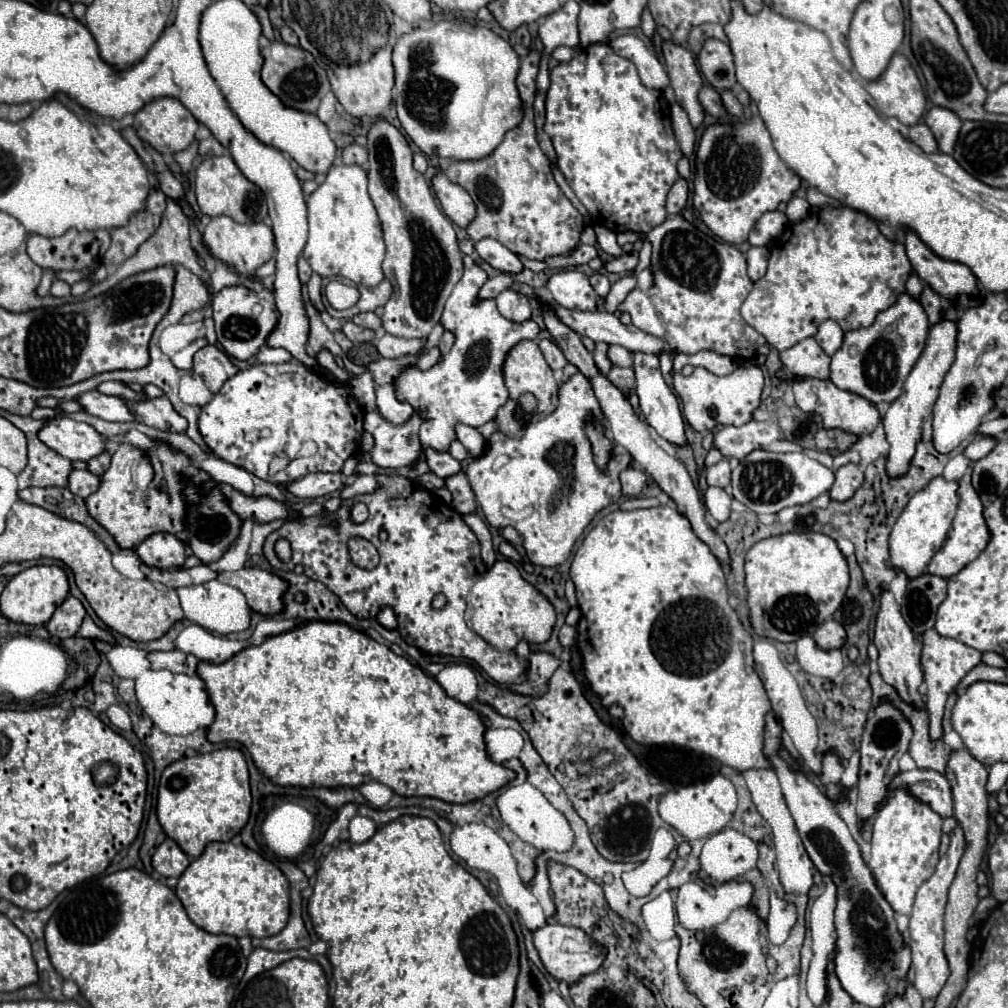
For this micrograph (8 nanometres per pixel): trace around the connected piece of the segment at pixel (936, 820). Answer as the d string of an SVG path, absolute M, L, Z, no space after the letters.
M892 789L888 793L886 803L872 817L872 851L868 867L892 909L910 915L918 887L934 873L938 863L942 817L926 803L918 801L908 789Z

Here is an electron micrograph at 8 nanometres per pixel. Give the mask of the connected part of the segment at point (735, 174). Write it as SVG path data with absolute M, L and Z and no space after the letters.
M752 117L750 121L736 123L714 123L704 129L698 149L696 149L696 173L694 173L694 207L700 213L700 219L708 225L708 229L720 239L740 245L748 239L748 231L754 227L758 217L766 211L774 211L780 203L788 203L794 193L800 189L800 177L790 171L784 161L778 157L770 133L764 127L760 117Z

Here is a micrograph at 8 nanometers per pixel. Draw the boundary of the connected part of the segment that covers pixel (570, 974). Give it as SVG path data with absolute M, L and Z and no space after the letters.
M548 921L542 929L534 931L534 945L540 953L540 959L546 967L546 971L556 981L566 981L568 985L578 983L580 977L584 977L584 975L596 973L606 959L606 949L600 943L596 943L588 933L584 933L578 927L560 925L558 921Z

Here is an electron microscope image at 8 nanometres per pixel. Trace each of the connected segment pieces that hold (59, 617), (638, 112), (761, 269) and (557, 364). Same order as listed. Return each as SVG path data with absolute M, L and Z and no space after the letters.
M68 597L52 615L52 619L48 621L46 629L50 631L50 635L58 637L58 639L66 639L66 637L74 637L76 631L82 625L82 619L86 615L84 605L76 599L76 597Z
M594 43L594 45L588 45L586 49L580 51L578 57L574 57L572 61L568 63L560 63L556 65L552 71L550 71L550 89L548 89L548 95L546 95L546 125L544 125L544 131L550 135L552 143L554 143L554 149L556 149L556 155L558 155L558 169L564 173L568 185L574 189L576 197L582 201L582 205L588 209L588 213L592 215L592 219L596 223L602 223L606 225L608 229L612 229L614 233L622 233L622 231L636 231L636 233L646 233L650 231L652 227L664 223L666 219L666 195L670 191L670 185L678 179L678 171L676 171L676 163L680 159L680 147L674 139L674 133L672 133L672 127L670 127L670 109L668 109L668 103L664 99L662 93L658 91L652 91L652 89L646 89L642 83L640 83L640 77L634 69L634 63L632 61L626 61L624 57L618 57L610 45L606 43Z
M750 247L746 253L748 259L748 277L752 281L758 281L766 275L766 263L768 263L768 249L766 247Z
M540 339L538 341L538 347L540 347L540 351L544 353L544 357L546 357L546 361L548 361L548 365L552 367L552 369L562 369L568 361L566 361L566 357L564 357L564 353L562 353L562 349L558 349L558 345L554 343L554 341L550 341L550 339Z

